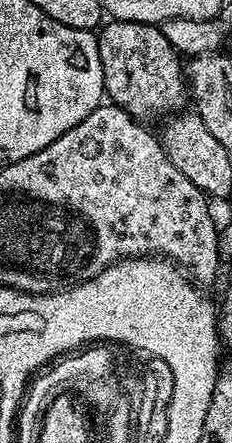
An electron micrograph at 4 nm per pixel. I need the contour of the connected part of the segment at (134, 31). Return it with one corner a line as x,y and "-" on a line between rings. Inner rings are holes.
111,19
98,30
97,36
103,72
101,85
111,96
108,97
110,104
120,105
136,119
163,119
180,112
186,106
183,104
188,104
189,82
184,62
165,39
160,26

